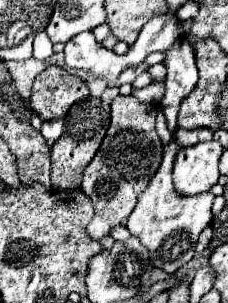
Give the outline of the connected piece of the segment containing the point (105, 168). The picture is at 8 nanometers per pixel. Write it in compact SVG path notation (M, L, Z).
M115 97L111 103L111 125L107 135L83 173L81 189L91 197L95 215L87 225L87 233L93 239L109 235L113 225L119 225L133 211L139 193L147 187L163 157L163 143L155 131L157 107L141 103L137 97Z

